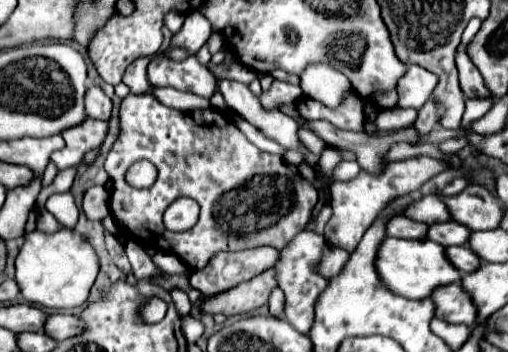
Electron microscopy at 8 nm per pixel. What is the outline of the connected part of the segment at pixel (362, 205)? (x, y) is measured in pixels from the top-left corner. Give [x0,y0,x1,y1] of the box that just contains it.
[324,155,452,253]

